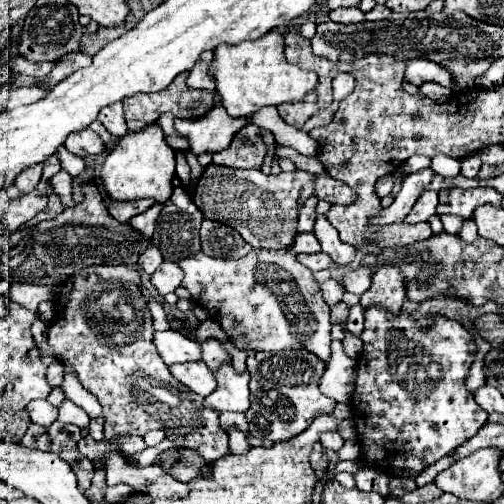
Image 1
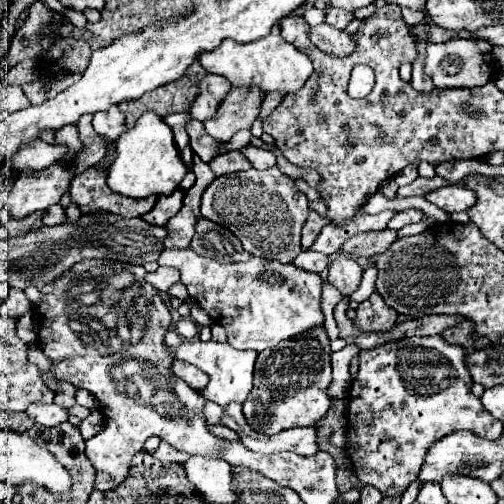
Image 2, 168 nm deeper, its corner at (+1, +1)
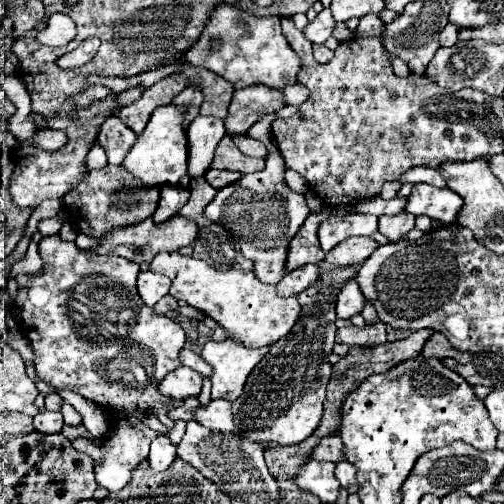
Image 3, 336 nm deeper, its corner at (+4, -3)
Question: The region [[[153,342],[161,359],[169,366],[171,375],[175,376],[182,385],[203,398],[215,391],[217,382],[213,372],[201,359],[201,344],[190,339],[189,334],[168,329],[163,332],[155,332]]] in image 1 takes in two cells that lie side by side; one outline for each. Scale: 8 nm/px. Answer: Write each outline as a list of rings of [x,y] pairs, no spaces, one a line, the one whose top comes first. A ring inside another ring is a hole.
[[[168,329],[155,332],[153,342],[163,362],[168,366],[176,363],[202,361],[201,344],[190,339],[189,334]]]
[[[203,361],[179,362],[169,366],[169,369],[177,381],[203,398],[215,391],[215,376]]]

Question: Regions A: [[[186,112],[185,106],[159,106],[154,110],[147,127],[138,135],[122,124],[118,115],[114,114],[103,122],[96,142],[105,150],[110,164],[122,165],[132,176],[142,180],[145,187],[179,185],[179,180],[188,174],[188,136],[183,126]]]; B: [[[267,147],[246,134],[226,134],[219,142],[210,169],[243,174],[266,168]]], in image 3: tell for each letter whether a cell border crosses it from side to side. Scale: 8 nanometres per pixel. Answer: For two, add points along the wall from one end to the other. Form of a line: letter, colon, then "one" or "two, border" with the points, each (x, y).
A: two, border (138, 135), (133, 146), (123, 158), (122, 164)
B: two, border (230, 134), (230, 139), (240, 151), (265, 159)

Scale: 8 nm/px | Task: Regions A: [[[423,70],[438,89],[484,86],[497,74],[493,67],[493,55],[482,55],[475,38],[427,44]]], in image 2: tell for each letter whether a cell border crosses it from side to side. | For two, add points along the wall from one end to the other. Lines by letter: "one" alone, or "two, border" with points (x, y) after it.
A: one

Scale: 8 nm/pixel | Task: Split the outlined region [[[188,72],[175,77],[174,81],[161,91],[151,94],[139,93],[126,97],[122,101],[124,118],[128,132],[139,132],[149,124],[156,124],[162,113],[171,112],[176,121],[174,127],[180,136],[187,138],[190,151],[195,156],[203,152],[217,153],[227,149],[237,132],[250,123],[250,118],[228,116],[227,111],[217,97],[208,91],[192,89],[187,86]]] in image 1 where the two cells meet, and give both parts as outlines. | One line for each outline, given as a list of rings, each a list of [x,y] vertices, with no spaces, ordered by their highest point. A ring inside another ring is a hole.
[[[184,72],[175,77],[166,89],[151,94],[139,93],[123,99],[122,108],[128,132],[139,132],[139,130],[147,128],[149,124],[156,124],[162,113],[171,112],[174,117],[180,119],[195,119],[211,112],[211,109],[214,109],[219,102],[217,97],[208,91],[187,86],[187,79],[188,72]]]
[[[221,102],[206,116],[195,119],[176,118],[174,127],[180,136],[187,138],[195,156],[203,152],[217,153],[227,149],[237,132],[250,123],[250,118],[228,116]]]

